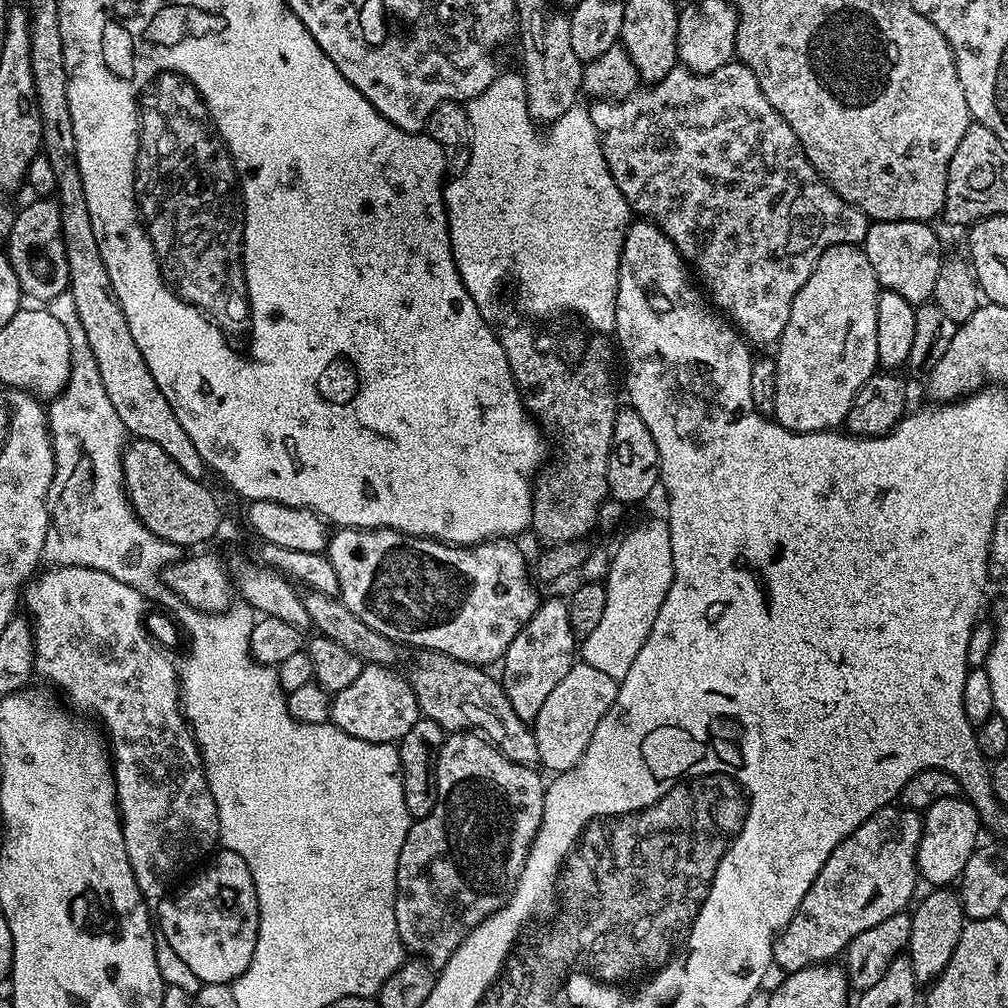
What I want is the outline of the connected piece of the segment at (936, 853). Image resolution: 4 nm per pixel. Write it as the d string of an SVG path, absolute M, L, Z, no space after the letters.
M960 796L942 798L922 813L924 829L916 851L916 870L932 886L948 886L959 881L966 862L978 847L976 835L982 832L982 817L970 801Z

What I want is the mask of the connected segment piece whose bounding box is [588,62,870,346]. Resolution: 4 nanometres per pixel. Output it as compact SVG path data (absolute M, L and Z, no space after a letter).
M733 62L710 74L698 74L690 71L689 68L677 66L670 70L670 74L666 74L666 78L662 78L656 84L641 87L632 95L624 97L623 100L597 99L593 104L596 105L591 105L588 113L600 135L600 145L602 154L606 158L608 175L614 178L616 189L622 190L629 209L643 219L652 221L664 231L666 238L670 238L670 242L674 242L680 255L689 265L693 264L697 274L704 279L703 287L706 292L706 287L708 287L707 295L710 297L711 303L729 321L734 322L735 327L753 345L756 343L772 346L779 341L782 330L786 330L786 322L790 322L790 306L794 302L798 290L802 290L806 278L810 278L818 258L827 248L835 244L863 245L870 223L868 217L858 211L853 204L846 203L816 173L814 166L806 158L804 147L798 142L798 134L794 134L794 130L790 130L786 118L782 118L782 114L778 114L778 110L774 110L774 106L770 106L770 102L766 102L766 98L762 94L762 86L758 86L758 78L754 78L754 70L750 70L745 64Z

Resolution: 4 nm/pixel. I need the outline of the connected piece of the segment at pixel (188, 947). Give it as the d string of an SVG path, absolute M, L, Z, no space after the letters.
M220 850L208 862L204 873L193 884L186 885L177 896L165 895L155 905L154 916L158 921L159 935L170 942L170 946L174 946L178 958L182 958L182 962L186 962L186 966L198 974L201 984L231 984L248 969L254 958L260 925L258 898L254 890L254 878L250 878L250 866L246 866L239 854Z

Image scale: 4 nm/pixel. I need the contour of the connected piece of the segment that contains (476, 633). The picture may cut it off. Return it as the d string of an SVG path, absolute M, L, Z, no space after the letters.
M337 527L331 533L327 543L326 555L329 562L332 563L332 569L336 575L335 587L340 587L339 599L343 600L350 611L358 614L358 618L362 618L362 622L366 622L366 626L378 630L378 634L386 634L386 638L396 641L401 646L413 644L416 650L441 652L442 655L452 656L456 660L462 661L463 664L492 666L488 664L494 663L495 660L496 663L503 661L504 651L510 646L510 642L514 642L518 630L522 630L522 626L526 626L526 622L530 622L530 618L534 618L534 614L542 603L542 596L536 593L535 586L537 587L537 585L530 575L529 561L528 564L524 561L524 556L520 553L520 548L516 543L517 541L512 538L493 538L484 540L480 544L453 546L445 544L442 540L433 540L426 536L407 536L405 532L399 532L393 528Z

